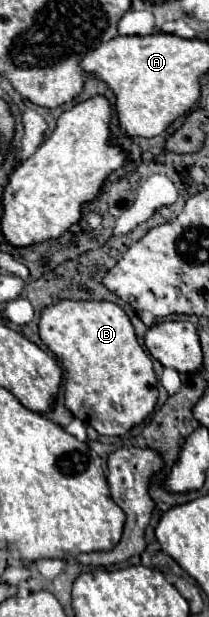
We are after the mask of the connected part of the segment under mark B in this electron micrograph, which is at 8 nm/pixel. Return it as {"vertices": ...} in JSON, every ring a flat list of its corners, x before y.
{"vertices":[[61,300,49,308,43,310,41,314,41,320,39,320,39,336,41,340,45,342,45,346,55,354,55,358,63,364,65,368,65,406,73,412,75,418,83,420,85,424,93,426,99,434,103,436,123,436,125,432,129,432,135,424,141,424,155,408,157,404,157,376,155,376,155,370,153,370,153,362,151,358,145,354,145,350,139,346,137,342,137,336,135,336,135,330,133,330,133,324,129,320,129,316,113,302,97,302,97,300,87,300,87,302,75,302,75,300]]}

